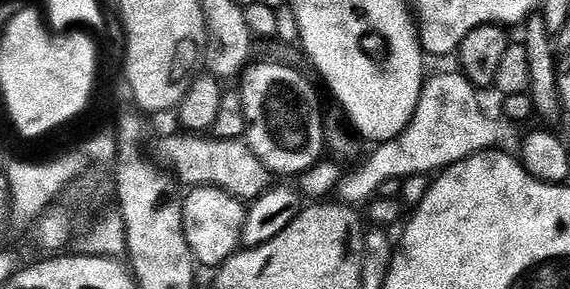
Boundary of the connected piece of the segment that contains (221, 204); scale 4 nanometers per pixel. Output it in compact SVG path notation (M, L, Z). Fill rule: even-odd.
M195 187L188 194L189 196L184 196L181 205L187 245L191 245L191 253L202 268L220 268L221 264L226 263L232 255L236 255L242 246L241 230L246 204L217 187Z

